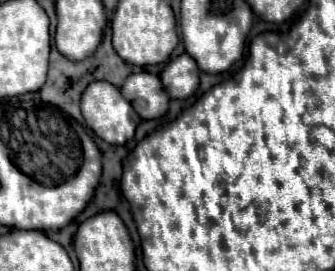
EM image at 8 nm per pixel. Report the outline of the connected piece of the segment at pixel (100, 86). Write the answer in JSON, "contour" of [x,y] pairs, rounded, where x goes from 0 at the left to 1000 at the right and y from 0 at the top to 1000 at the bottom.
{"contour":[[[284,295],[254,325],[242,413],[260,465],[325,531],[367,539],[403,502],[403,472],[421,450],[355,325],[307,295]]]}

